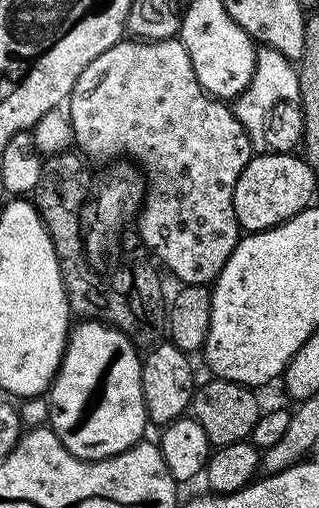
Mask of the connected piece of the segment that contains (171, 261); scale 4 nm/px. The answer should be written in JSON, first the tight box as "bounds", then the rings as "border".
{"bounds":[68,37,252,286],"border":[[[173,37],[159,42],[117,42],[108,52],[100,52],[100,56],[80,72],[68,99],[69,106],[73,145],[78,145],[77,149],[87,159],[118,158],[127,154],[135,158],[130,160],[140,167],[148,187],[136,215],[141,245],[163,267],[166,265],[181,285],[210,286],[228,256],[232,256],[240,237],[234,211],[234,185],[240,180],[240,172],[250,163],[252,143],[233,109],[225,101],[213,98],[198,83],[182,41]]]}

